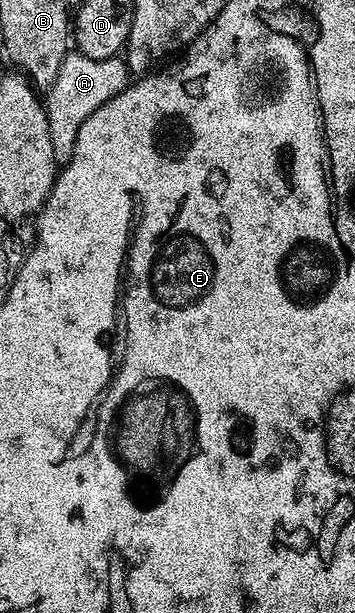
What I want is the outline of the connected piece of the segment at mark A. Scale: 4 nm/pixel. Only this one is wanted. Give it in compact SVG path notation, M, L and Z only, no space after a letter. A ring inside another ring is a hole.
M69 50L62 61L62 69L58 69L58 77L54 77L54 85L47 88L44 103L44 112L50 125L50 145L54 145L57 164L63 165L72 158L74 141L78 141L78 129L82 129L82 121L86 121L94 109L110 101L110 97L122 93L129 82L130 72L123 58L95 59L86 57L78 50Z

